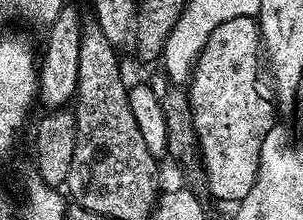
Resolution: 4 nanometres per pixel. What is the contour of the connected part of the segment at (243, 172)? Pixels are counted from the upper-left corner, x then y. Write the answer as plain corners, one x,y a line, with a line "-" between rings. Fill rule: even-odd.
254,18
227,19
227,23
219,23
217,31
211,35
207,47
201,53
197,64
193,66
191,78
193,90
189,89
187,94
198,135
200,156
203,158
204,177
207,189
221,201
230,203
241,201
251,191
251,187
255,187
263,139
275,128
274,102
268,96
265,98
257,85
262,51
261,28

